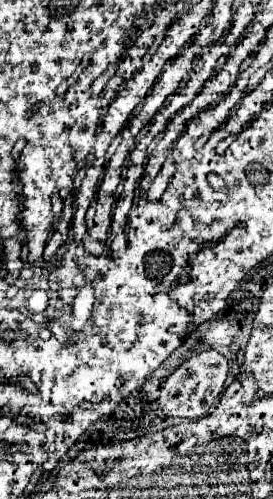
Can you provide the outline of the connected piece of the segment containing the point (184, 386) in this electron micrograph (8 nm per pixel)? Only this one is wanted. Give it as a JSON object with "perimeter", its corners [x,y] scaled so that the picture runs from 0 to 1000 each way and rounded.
{"perimeter":[[[751,701],[736,709],[714,709],[707,717],[678,721],[597,770],[590,794],[582,794],[582,814],[597,830],[612,834],[670,834],[670,838],[744,838],[766,830],[788,798],[802,794],[817,770],[832,758],[832,721],[788,705],[788,701]]]}

